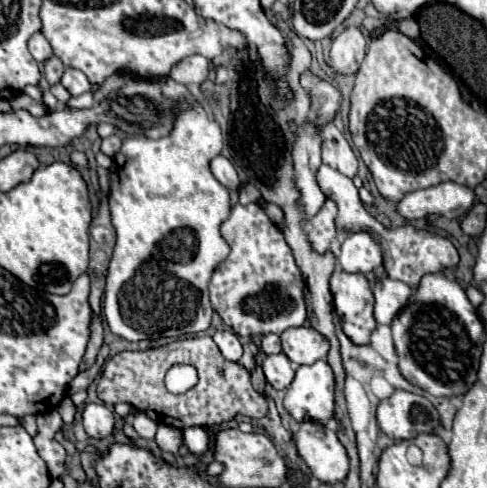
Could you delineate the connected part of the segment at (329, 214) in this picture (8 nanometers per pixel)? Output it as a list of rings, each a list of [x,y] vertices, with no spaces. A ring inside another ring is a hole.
[[[327,199],[317,215],[305,219],[309,231],[307,235],[315,253],[327,253],[331,249],[331,243],[335,239],[335,215],[337,215],[337,205],[335,201]]]

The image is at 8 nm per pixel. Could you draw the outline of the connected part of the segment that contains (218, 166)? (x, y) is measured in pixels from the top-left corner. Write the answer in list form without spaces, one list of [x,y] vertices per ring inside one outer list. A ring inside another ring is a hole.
[[[217,155],[217,157],[211,161],[211,173],[213,173],[215,179],[217,179],[221,185],[225,185],[227,189],[233,189],[233,191],[235,191],[235,189],[239,189],[239,185],[241,185],[233,163],[231,163],[227,157],[223,157],[223,155]]]

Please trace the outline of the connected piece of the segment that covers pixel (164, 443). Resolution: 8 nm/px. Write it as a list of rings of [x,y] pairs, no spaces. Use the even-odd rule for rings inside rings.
[[[159,425],[159,431],[155,435],[155,443],[159,445],[161,451],[165,453],[175,453],[181,445],[181,439],[179,439],[179,433],[177,429],[173,427],[167,427],[167,425]]]

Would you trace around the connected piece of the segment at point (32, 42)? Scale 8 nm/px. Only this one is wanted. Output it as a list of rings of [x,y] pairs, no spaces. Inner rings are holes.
[[[35,33],[35,35],[29,39],[29,51],[31,51],[31,55],[33,55],[33,59],[35,59],[37,63],[45,63],[45,61],[53,55],[51,45],[49,45],[49,41],[43,37],[43,33]]]

